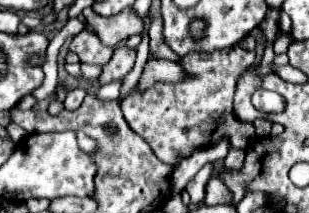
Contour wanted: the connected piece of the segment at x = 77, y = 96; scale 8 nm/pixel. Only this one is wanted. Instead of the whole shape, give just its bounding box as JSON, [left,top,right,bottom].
[63,89,87,111]

